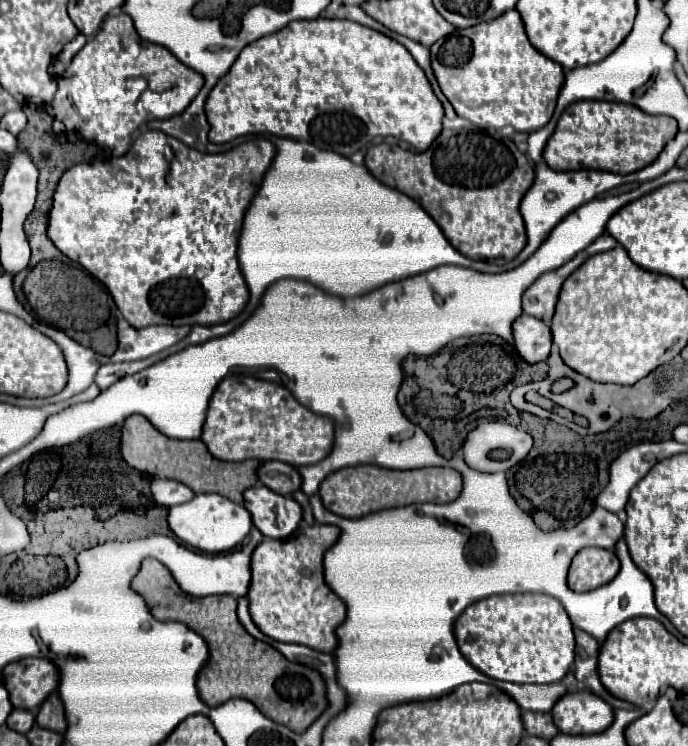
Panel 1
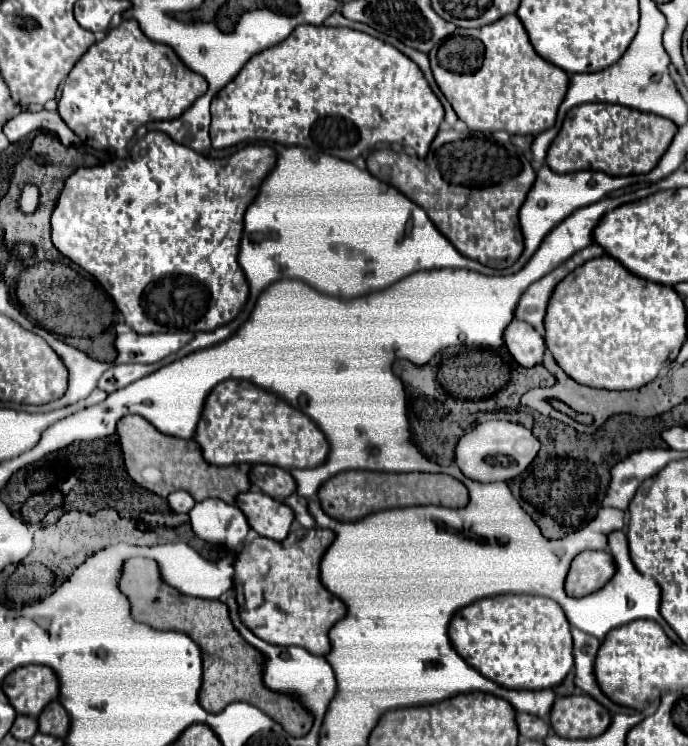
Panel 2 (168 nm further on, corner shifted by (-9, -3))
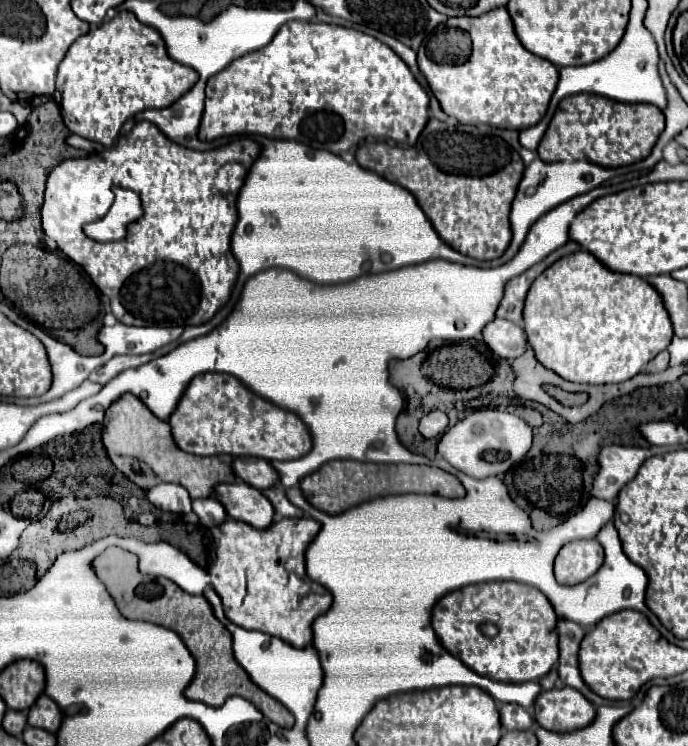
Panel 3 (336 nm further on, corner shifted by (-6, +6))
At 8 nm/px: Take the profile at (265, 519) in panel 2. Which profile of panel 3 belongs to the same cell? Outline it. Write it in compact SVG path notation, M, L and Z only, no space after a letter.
M242 481L216 485L214 497L222 503L226 515L236 521L248 523L256 529L266 529L266 525L272 523L274 509L270 501L258 489Z

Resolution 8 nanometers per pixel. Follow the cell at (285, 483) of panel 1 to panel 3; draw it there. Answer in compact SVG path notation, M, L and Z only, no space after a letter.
M234 457L232 459L232 471L238 479L244 483L264 491L278 483L278 475L274 467L264 459L252 459L252 457Z

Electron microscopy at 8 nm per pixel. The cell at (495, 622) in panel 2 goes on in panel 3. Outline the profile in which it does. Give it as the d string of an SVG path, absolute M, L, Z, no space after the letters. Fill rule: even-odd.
M494 581L456 589L438 599L432 607L432 629L450 655L458 657L478 675L494 681L536 681L558 661L556 613L536 587L524 583ZM484 621L494 621L500 633L492 639L484 637L480 633Z

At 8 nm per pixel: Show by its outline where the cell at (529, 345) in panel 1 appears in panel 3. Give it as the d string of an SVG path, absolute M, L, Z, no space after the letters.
M494 319L482 329L482 341L502 359L516 359L526 349L524 329L502 319Z

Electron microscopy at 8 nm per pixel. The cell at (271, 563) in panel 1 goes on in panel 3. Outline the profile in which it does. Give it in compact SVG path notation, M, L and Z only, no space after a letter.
M284 517L268 529L254 529L248 523L226 519L212 529L214 561L208 567L208 577L222 599L224 615L244 629L280 637L288 645L310 645L312 621L332 605L330 591L310 581L304 567L304 551L318 531L320 523L310 517Z

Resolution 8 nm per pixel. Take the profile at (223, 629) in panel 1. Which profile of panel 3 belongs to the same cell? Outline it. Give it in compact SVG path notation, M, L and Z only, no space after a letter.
M108 547L104 553L100 553L92 561L92 569L94 569L96 577L104 583L108 593L112 595L118 611L126 619L140 619L140 621L156 623L156 625L172 629L180 635L180 639L184 641L184 645L188 647L188 651L192 653L192 657L196 661L196 675L184 691L186 699L200 701L210 707L220 707L220 705L224 705L224 701L228 697L238 695L238 697L244 697L246 701L254 703L258 707L258 711L262 711L262 715L266 719L270 719L272 723L276 723L280 727L294 725L292 713L282 703L278 703L276 699L266 695L260 687L256 687L250 681L250 677L246 675L246 671L242 671L242 667L236 663L234 651L232 651L232 635L214 617L210 603L202 595L190 595L190 593L182 591L170 579L142 575L138 571L136 555L132 555L120 547Z

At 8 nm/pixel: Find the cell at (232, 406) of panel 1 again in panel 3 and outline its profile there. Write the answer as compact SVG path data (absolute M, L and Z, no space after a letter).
M202 373L194 377L168 423L174 443L182 451L198 456L228 454L288 461L300 459L312 449L312 437L298 415L254 395L236 377L224 373Z

